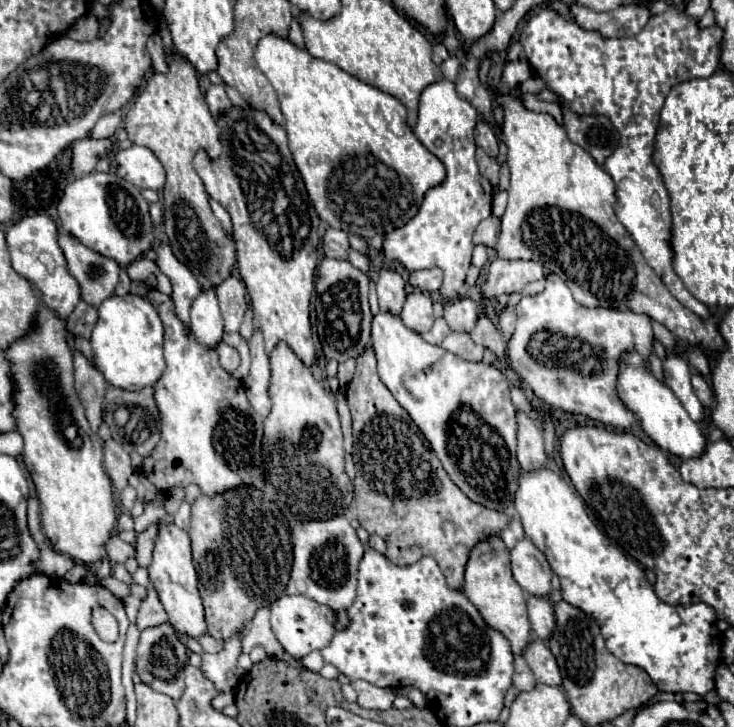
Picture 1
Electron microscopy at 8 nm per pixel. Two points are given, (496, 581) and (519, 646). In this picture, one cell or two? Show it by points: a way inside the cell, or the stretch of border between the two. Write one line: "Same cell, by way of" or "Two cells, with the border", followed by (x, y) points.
Same cell, by way of (503, 586), (517, 624)

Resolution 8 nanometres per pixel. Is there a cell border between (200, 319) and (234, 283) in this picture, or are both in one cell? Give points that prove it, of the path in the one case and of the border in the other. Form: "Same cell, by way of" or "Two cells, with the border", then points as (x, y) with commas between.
Two cells, with the border (216, 287), (218, 305), (220, 308), (221, 316), (224, 320), (224, 331)

